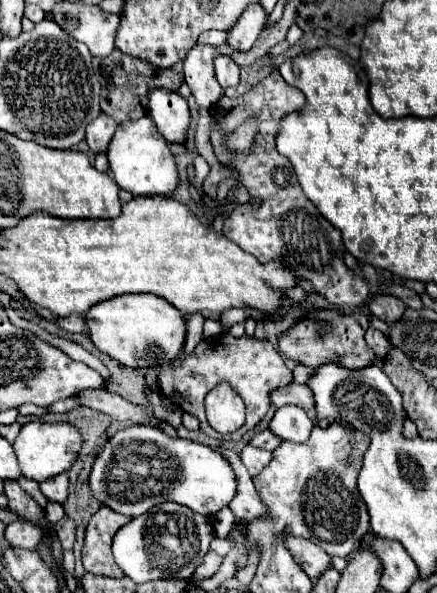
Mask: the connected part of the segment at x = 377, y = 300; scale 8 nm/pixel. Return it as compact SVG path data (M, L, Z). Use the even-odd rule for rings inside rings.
M378 295L378 297L374 297L374 299L370 301L368 307L370 307L370 313L372 313L372 315L380 317L380 319L386 321L386 323L398 321L398 319L402 317L404 309L406 309L406 305L404 305L400 299L392 297L392 295Z

